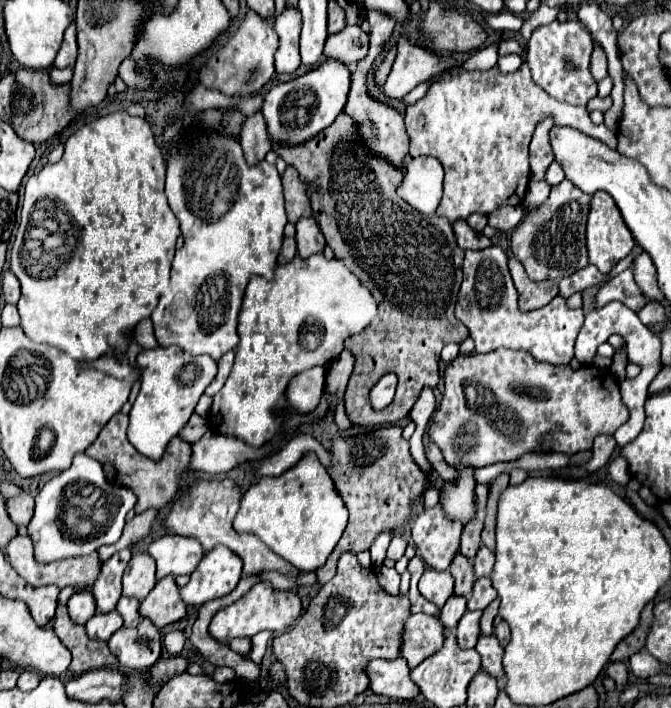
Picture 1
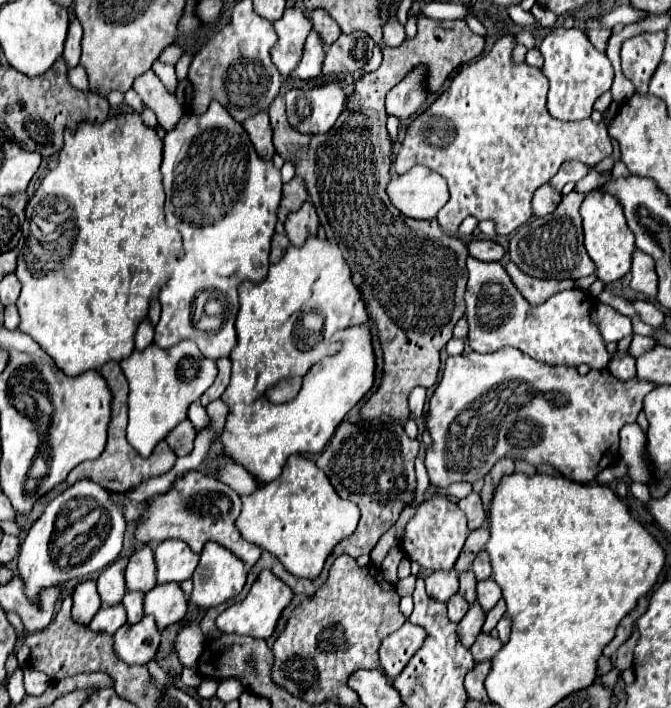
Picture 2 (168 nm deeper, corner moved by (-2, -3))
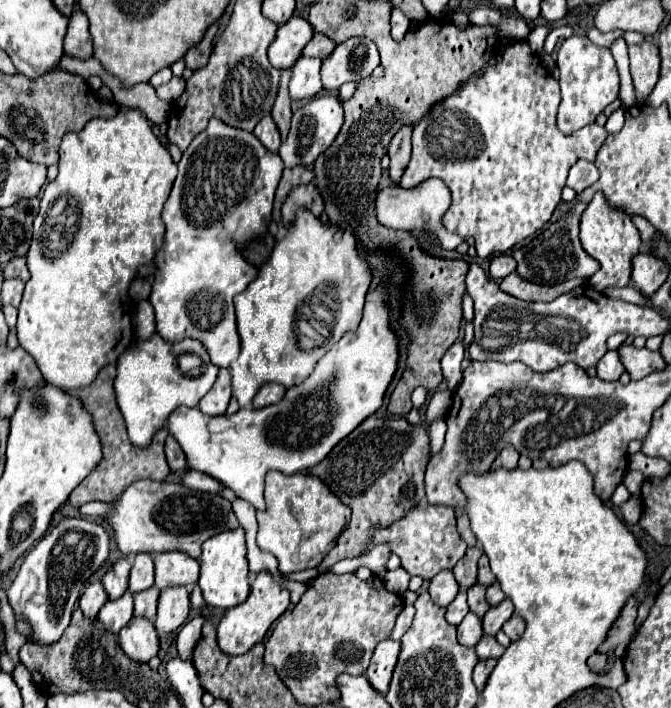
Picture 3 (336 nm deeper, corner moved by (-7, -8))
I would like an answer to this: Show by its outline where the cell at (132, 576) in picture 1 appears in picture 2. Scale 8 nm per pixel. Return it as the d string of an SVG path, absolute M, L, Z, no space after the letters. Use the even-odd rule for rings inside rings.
M146 545L144 549L136 551L130 557L130 563L126 567L126 589L128 591L140 591L148 593L156 587L156 565L154 565L154 553Z

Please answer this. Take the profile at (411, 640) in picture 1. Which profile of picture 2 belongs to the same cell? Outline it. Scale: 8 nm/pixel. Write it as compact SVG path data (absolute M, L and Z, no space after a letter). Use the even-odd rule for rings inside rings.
M406 621L380 645L380 669L390 679L396 679L396 675L400 675L400 671L408 665L408 659L416 655L420 643L424 643L424 635L426 635L424 627Z

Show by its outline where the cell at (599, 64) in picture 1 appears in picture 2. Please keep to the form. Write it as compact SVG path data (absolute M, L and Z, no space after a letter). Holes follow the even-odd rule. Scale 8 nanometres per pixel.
M588 19L586 21L586 29L588 29L588 39L592 41L592 45L604 53L606 51L606 43L608 43L608 37L610 37L610 29L604 29L598 21L594 19Z

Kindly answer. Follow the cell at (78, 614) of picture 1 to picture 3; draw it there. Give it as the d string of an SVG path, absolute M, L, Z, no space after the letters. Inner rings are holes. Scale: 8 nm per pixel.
M91 582L91 584L87 584L85 590L83 590L83 594L81 594L81 598L79 598L79 606L81 606L81 610L83 610L85 616L95 618L97 612L99 612L99 608L101 608L107 600L109 600L109 598L107 598L107 592L105 592L103 584L101 584L101 582Z

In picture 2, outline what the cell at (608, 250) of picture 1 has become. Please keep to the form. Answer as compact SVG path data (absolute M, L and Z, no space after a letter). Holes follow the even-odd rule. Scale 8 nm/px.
M590 191L580 207L580 215L584 219L584 245L590 259L596 265L596 275L604 283L612 283L624 277L630 271L632 253L634 253L634 235L626 225L624 213L616 197L606 191Z

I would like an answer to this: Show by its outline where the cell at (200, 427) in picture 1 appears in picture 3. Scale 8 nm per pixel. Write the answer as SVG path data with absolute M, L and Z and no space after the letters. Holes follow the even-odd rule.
M171 434L167 436L167 442L165 442L165 456L167 456L171 472L183 472L183 470L187 470L185 454L183 454L183 450L179 448L177 440Z

